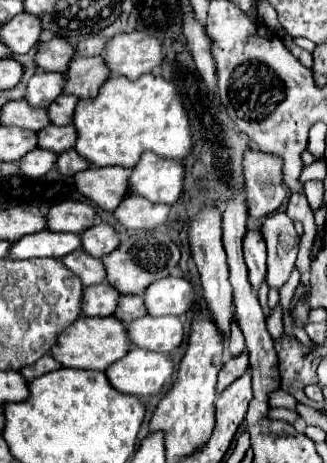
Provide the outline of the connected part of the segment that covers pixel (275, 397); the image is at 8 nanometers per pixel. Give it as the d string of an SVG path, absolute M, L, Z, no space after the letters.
M282 389L274 390L269 394L269 405L272 408L284 407L296 411L296 404L295 398Z

